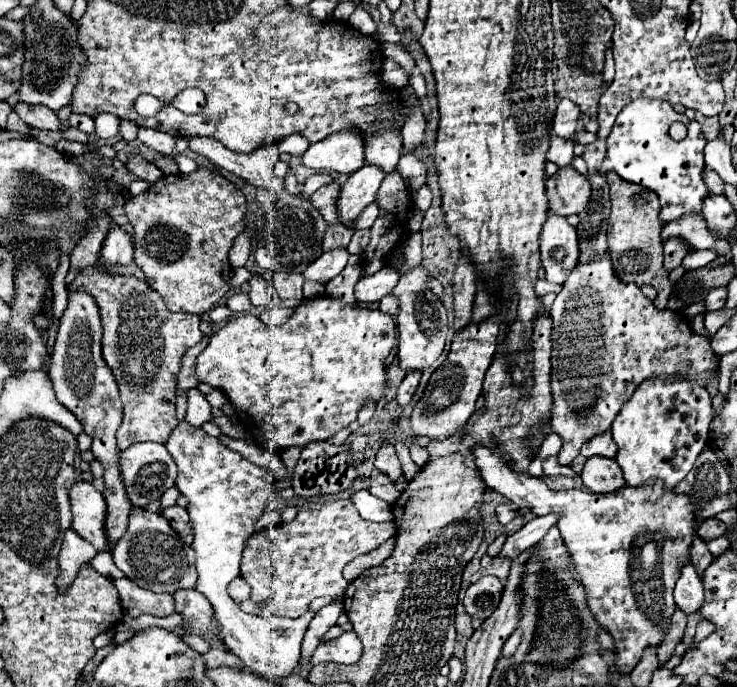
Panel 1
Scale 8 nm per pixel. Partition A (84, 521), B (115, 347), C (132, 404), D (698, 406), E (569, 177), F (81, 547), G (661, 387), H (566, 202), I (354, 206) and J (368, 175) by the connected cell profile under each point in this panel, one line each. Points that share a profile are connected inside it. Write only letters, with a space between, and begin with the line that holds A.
A
B C
D G
E H
F
I J

